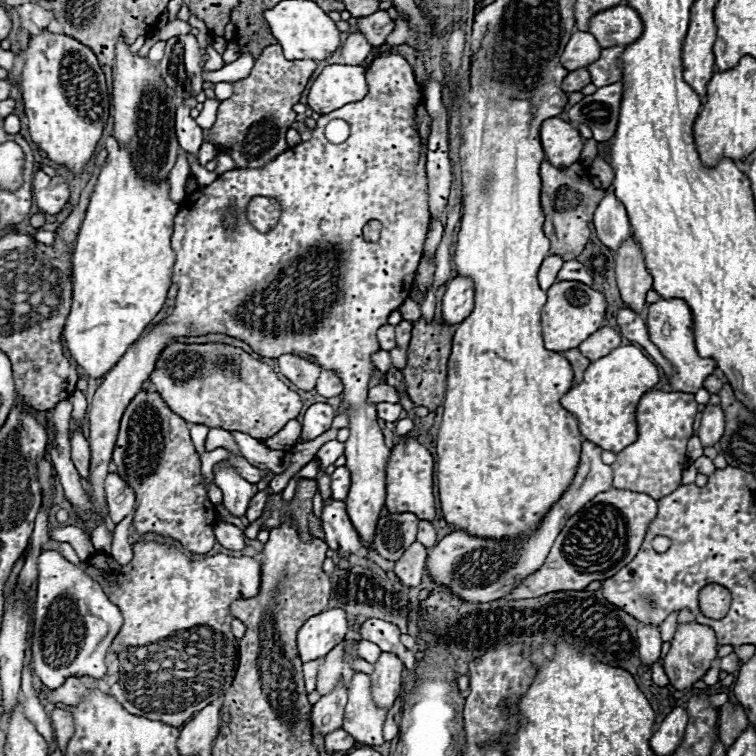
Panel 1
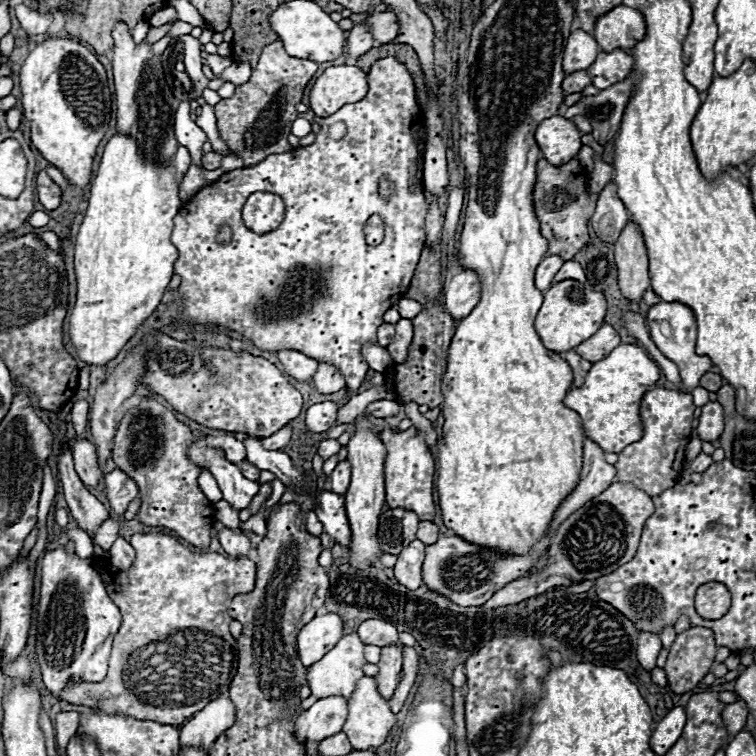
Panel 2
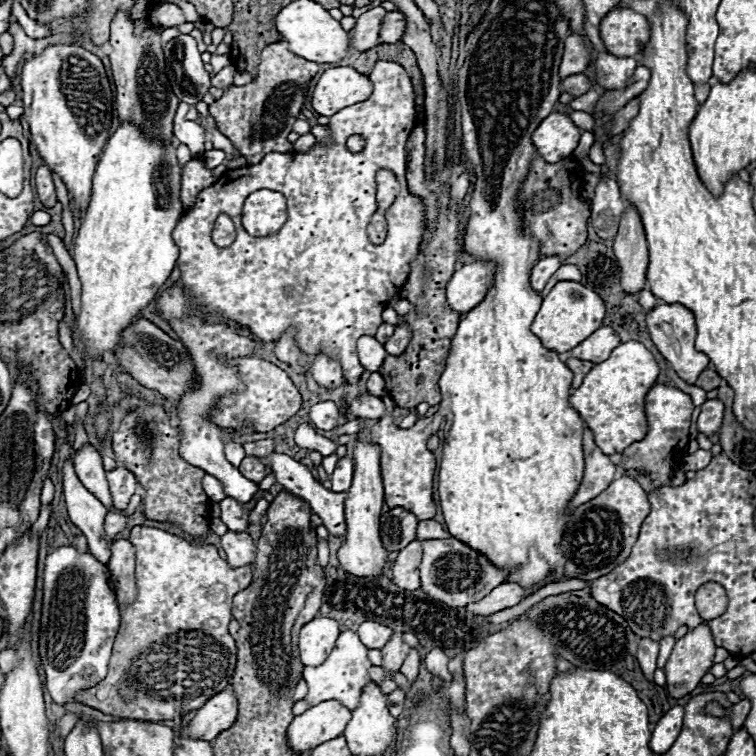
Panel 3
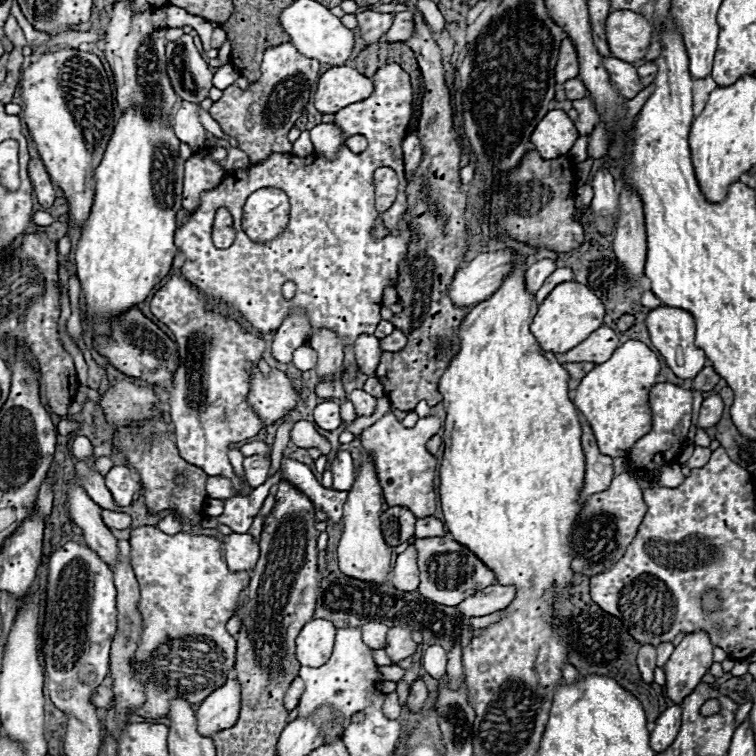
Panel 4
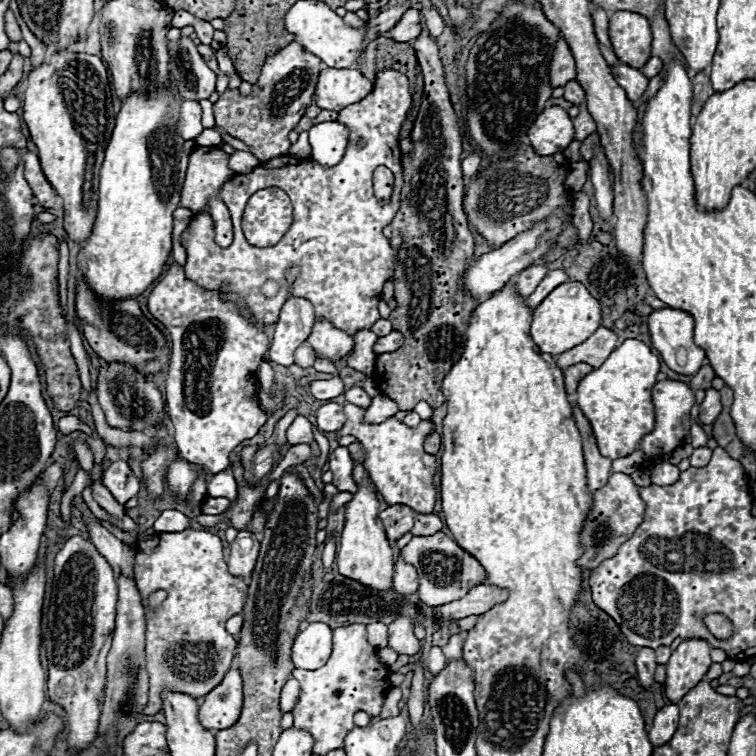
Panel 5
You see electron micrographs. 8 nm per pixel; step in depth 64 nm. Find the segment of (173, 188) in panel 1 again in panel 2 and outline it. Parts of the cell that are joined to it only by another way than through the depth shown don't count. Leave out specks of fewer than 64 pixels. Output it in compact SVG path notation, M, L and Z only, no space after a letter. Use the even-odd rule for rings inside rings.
M180 146L180 148L178 148L178 152L176 152L176 156L174 156L176 184L178 184L178 186L180 186L180 182L182 182L184 174L186 174L186 170L188 170L188 166L190 166L190 154L188 154L188 150L186 150L184 146Z

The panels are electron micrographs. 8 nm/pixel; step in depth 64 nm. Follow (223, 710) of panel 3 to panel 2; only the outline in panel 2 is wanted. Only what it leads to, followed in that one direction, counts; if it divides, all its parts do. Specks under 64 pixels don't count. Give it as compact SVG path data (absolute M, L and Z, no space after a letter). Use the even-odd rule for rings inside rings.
M222 696L212 700L204 710L196 712L180 728L180 746L196 746L208 752L214 740L234 724L234 704L230 698Z

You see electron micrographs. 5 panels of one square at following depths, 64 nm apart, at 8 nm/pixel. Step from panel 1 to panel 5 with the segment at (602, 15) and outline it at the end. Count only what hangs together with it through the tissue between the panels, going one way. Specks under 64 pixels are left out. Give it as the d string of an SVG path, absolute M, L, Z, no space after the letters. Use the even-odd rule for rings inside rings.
M618 10L610 16L610 42L620 58L620 62L642 68L648 62L650 56L650 44L652 44L652 30L648 18Z

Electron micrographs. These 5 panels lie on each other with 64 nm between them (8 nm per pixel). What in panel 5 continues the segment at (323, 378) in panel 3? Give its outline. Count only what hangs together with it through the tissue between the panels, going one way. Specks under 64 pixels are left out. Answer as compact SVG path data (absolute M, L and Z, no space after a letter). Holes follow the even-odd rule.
M320 320L320 322L316 322L314 328L312 328L312 334L308 336L308 344L310 344L320 356L324 356L324 358L328 358L332 364L336 364L336 362L340 362L340 360L352 350L354 340L352 340L346 332L334 328L330 322Z

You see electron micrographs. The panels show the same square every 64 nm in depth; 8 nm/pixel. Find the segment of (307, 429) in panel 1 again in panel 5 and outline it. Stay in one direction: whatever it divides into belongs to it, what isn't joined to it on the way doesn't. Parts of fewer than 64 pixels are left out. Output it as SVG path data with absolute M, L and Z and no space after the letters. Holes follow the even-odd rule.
M328 402L316 410L316 426L324 432L336 432L346 422L346 416L342 412L342 404Z

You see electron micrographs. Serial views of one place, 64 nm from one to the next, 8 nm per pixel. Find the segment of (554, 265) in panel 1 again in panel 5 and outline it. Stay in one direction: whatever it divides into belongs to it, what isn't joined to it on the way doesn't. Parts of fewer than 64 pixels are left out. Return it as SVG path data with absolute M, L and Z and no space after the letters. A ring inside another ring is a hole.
M544 262L532 264L532 266L528 266L526 270L522 270L522 272L516 276L516 282L514 282L518 294L524 296L524 298L530 296L530 292L534 292L534 288L544 280L546 272L548 272L548 266L546 266Z

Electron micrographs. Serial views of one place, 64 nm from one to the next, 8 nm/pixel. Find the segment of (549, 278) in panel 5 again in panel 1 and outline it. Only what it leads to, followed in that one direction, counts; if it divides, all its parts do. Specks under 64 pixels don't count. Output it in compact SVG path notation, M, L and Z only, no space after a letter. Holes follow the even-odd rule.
M578 260L564 262L562 270L558 272L558 280L578 280L578 282L594 286L594 278L588 274L588 270Z

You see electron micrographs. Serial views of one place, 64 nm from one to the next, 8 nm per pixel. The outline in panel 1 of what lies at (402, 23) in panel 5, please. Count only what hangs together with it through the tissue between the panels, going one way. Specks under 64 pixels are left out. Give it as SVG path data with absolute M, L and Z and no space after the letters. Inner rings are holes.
M378 10L370 16L360 16L358 18L358 32L366 36L366 40L376 48L386 42L386 36L394 30L394 22L390 20L388 12Z

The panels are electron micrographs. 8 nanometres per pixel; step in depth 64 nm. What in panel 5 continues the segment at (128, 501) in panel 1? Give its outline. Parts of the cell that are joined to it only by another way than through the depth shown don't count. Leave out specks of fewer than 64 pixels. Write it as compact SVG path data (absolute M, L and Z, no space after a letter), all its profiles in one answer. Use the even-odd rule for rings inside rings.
M126 462L110 464L102 474L102 482L120 504L126 504L140 490L140 482L132 476L132 468Z

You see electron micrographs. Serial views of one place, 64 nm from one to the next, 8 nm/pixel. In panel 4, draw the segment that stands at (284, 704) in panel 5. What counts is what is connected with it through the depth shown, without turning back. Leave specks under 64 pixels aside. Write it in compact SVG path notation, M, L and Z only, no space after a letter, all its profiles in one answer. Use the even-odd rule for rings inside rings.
M296 678L294 684L290 686L288 694L286 694L286 708L288 708L288 710L294 710L294 708L298 706L298 700L300 700L302 692L304 692L304 682L302 682L300 678Z

